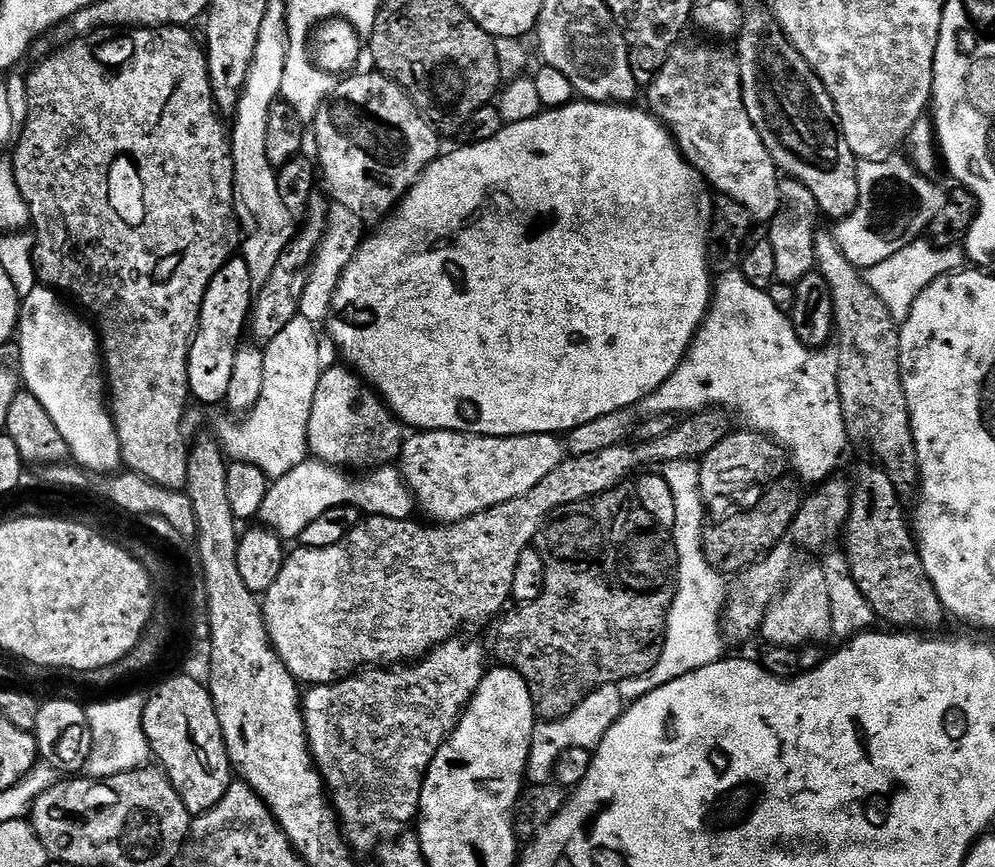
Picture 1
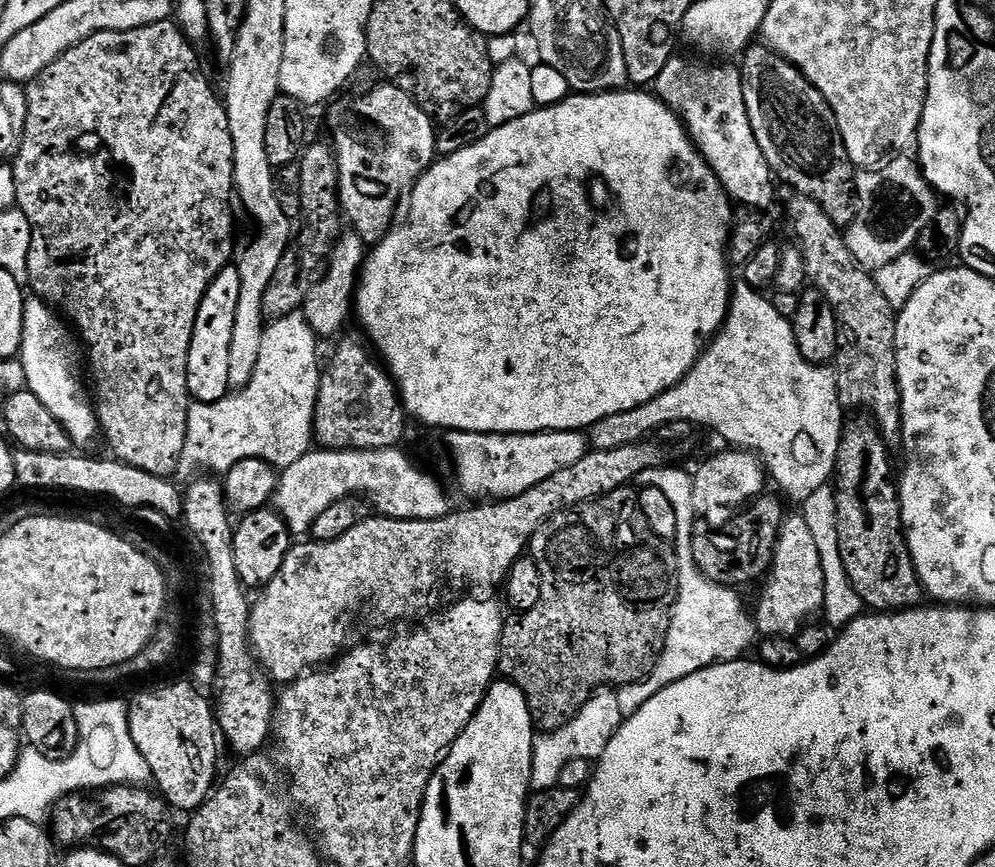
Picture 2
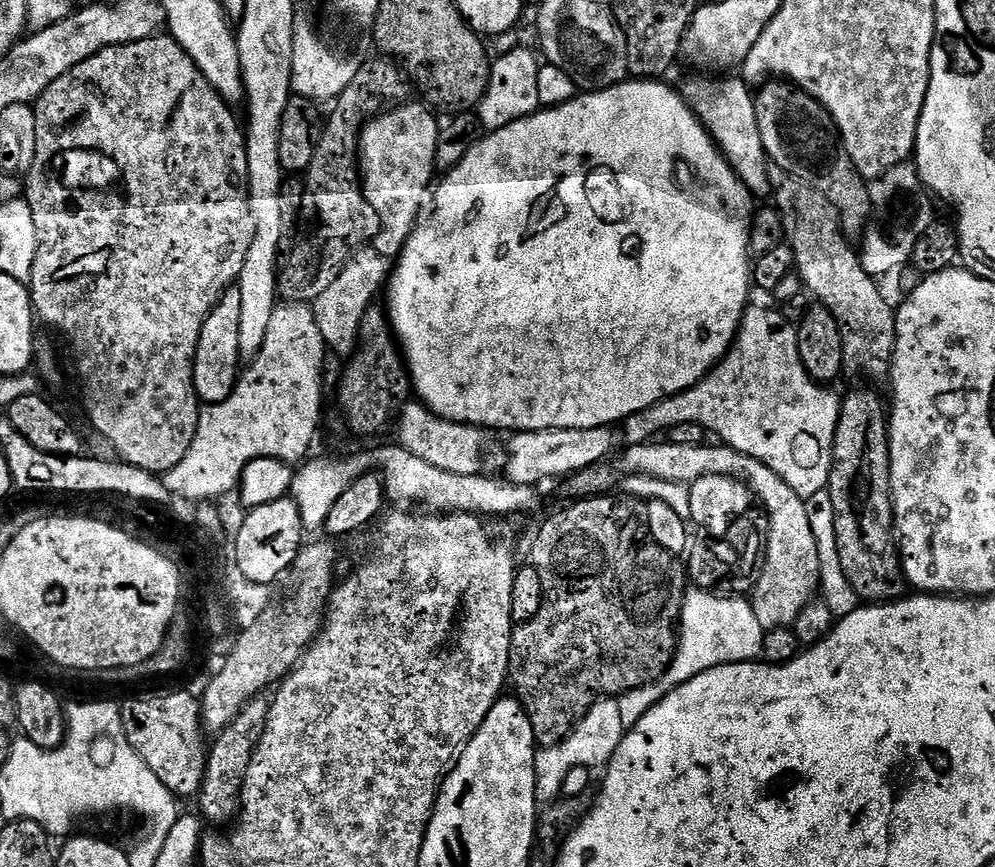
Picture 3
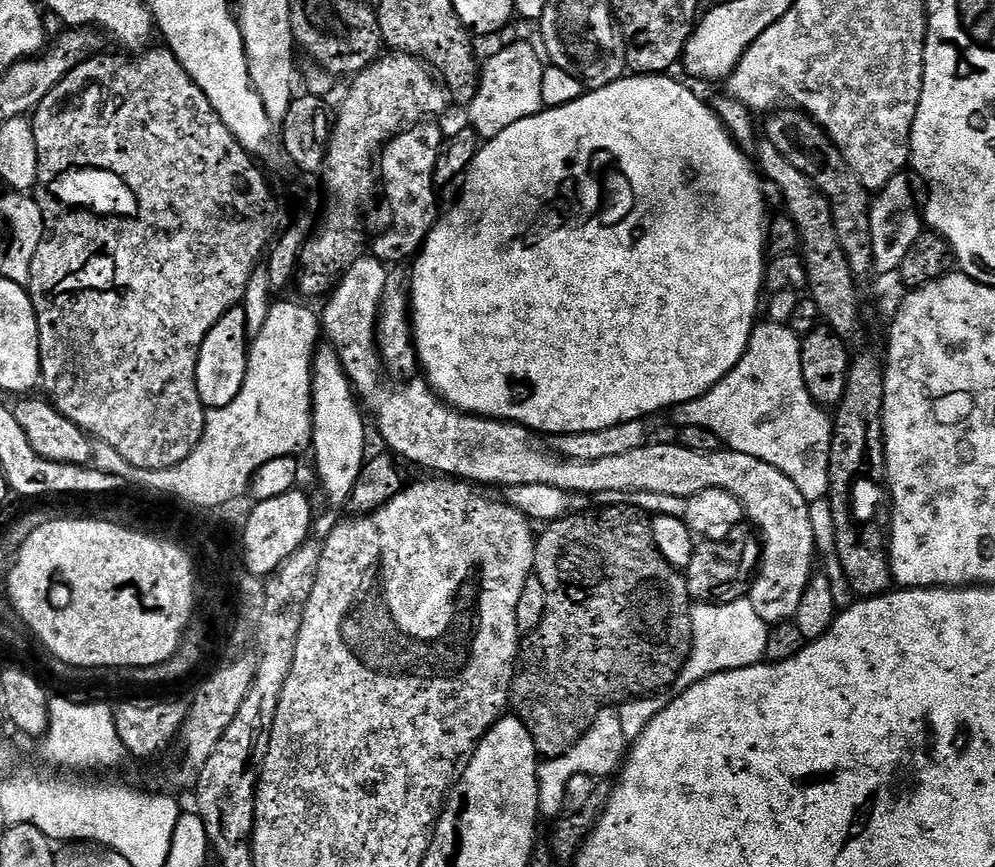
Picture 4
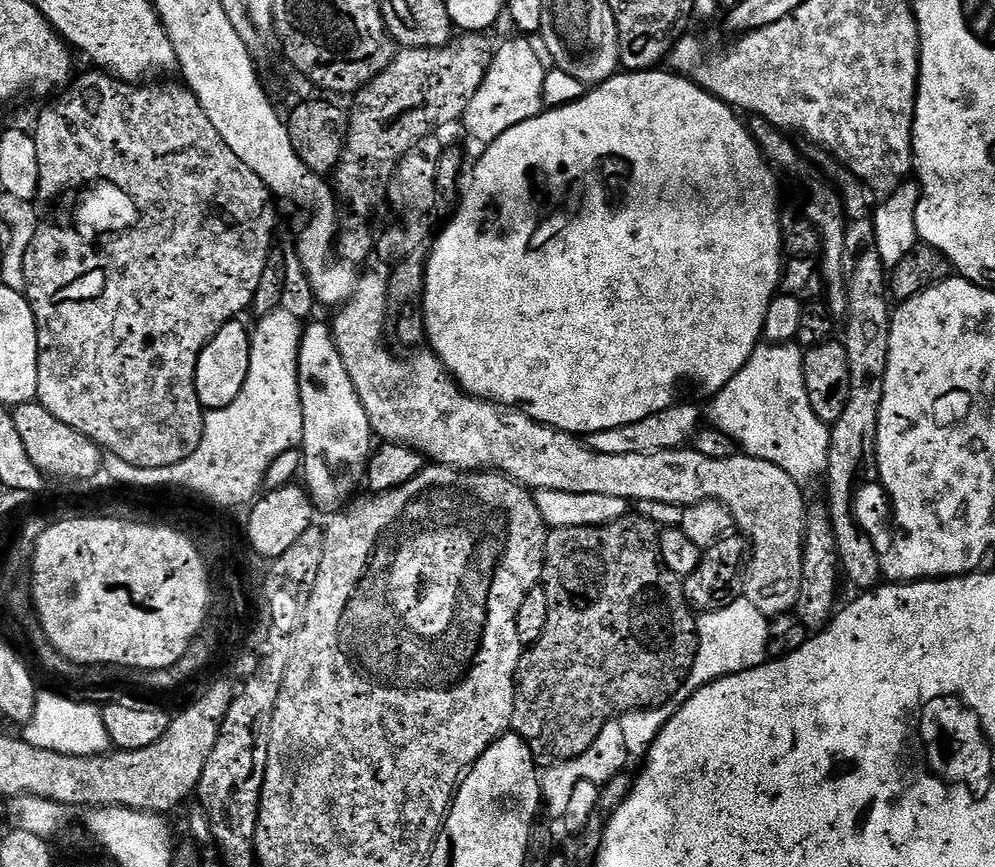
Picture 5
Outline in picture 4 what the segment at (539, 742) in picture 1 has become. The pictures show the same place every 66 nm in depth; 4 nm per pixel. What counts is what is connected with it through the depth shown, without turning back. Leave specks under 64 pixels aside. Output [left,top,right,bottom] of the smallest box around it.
[536,707,630,818]

